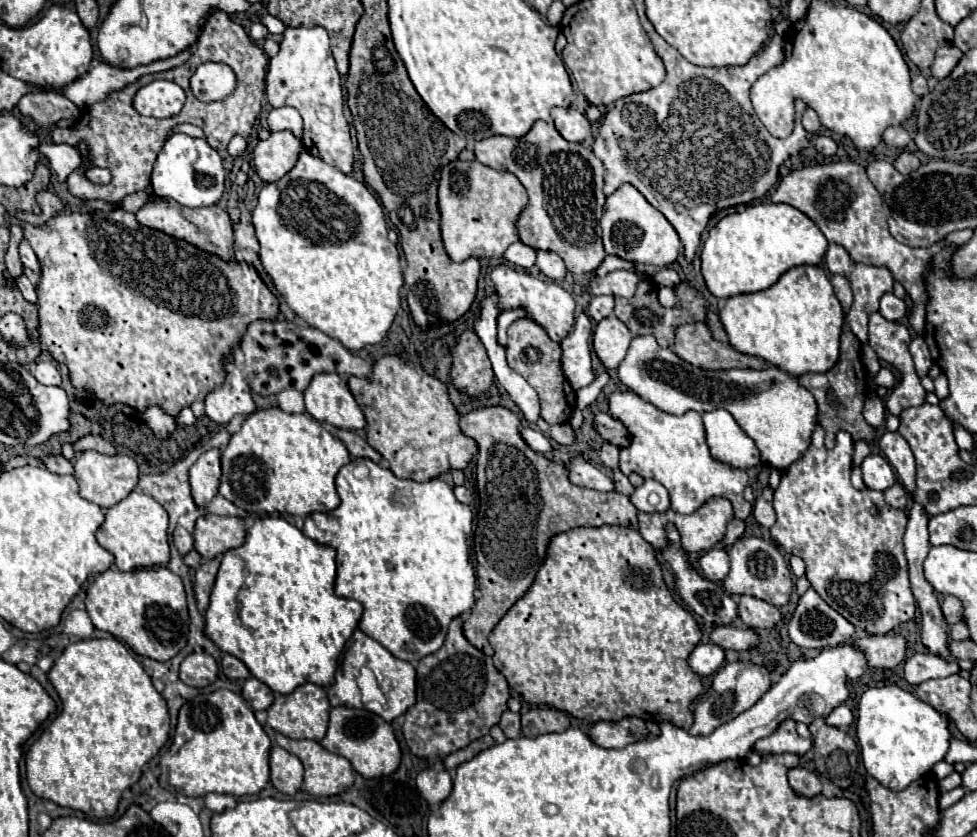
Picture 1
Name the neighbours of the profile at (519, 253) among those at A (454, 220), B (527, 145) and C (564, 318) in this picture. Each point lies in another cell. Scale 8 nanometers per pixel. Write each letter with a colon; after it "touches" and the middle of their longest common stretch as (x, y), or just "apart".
A: touches (507, 248)
B: touches (527, 245)
C: touches (520, 268)

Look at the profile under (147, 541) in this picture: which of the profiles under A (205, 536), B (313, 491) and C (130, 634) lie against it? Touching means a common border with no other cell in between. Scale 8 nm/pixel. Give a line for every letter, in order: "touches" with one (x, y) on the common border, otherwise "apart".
A: apart
B: apart
C: touches (144, 567)

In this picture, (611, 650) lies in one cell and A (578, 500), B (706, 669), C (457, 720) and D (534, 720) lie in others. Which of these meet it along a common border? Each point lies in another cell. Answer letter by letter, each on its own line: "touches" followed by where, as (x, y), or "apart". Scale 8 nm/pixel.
A: touches (541, 564)
B: touches (689, 664)
C: touches (501, 675)
D: touches (557, 709)

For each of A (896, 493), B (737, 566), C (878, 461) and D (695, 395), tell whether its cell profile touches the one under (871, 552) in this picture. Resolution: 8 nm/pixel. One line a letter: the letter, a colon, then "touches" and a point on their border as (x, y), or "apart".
A: touches (891, 505)
B: touches (778, 546)
C: touches (876, 490)
D: touches (804, 451)

